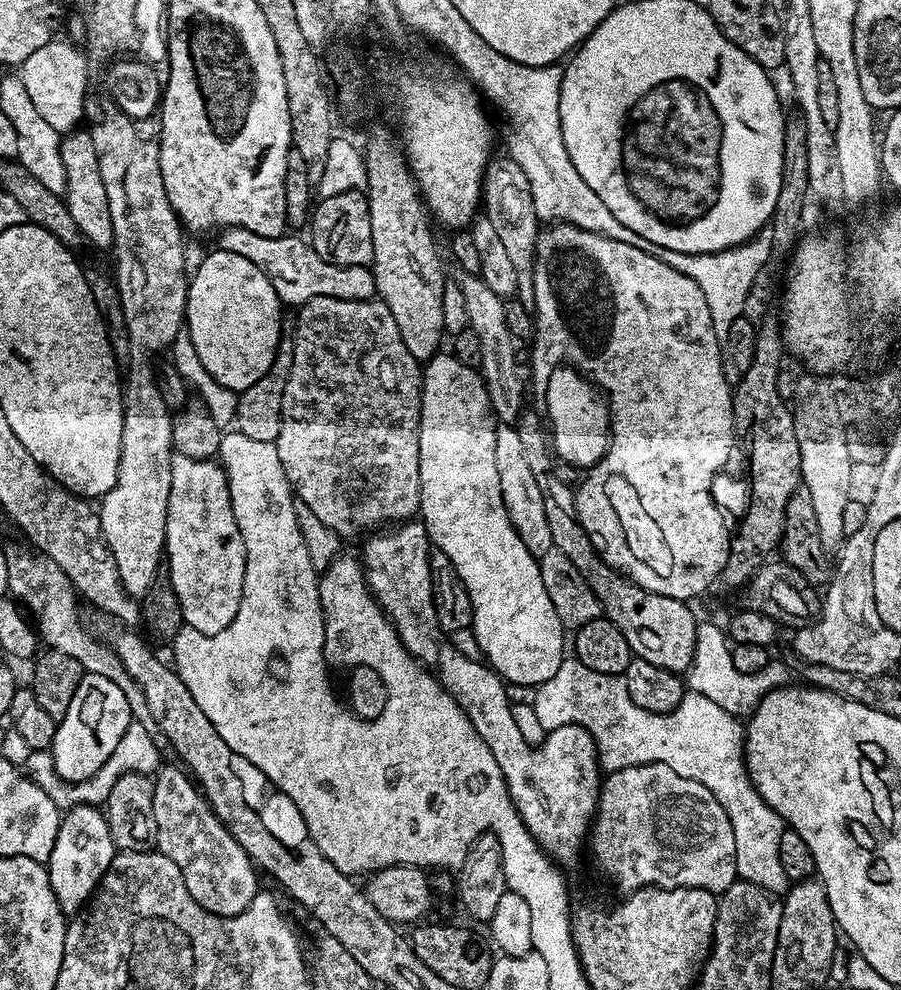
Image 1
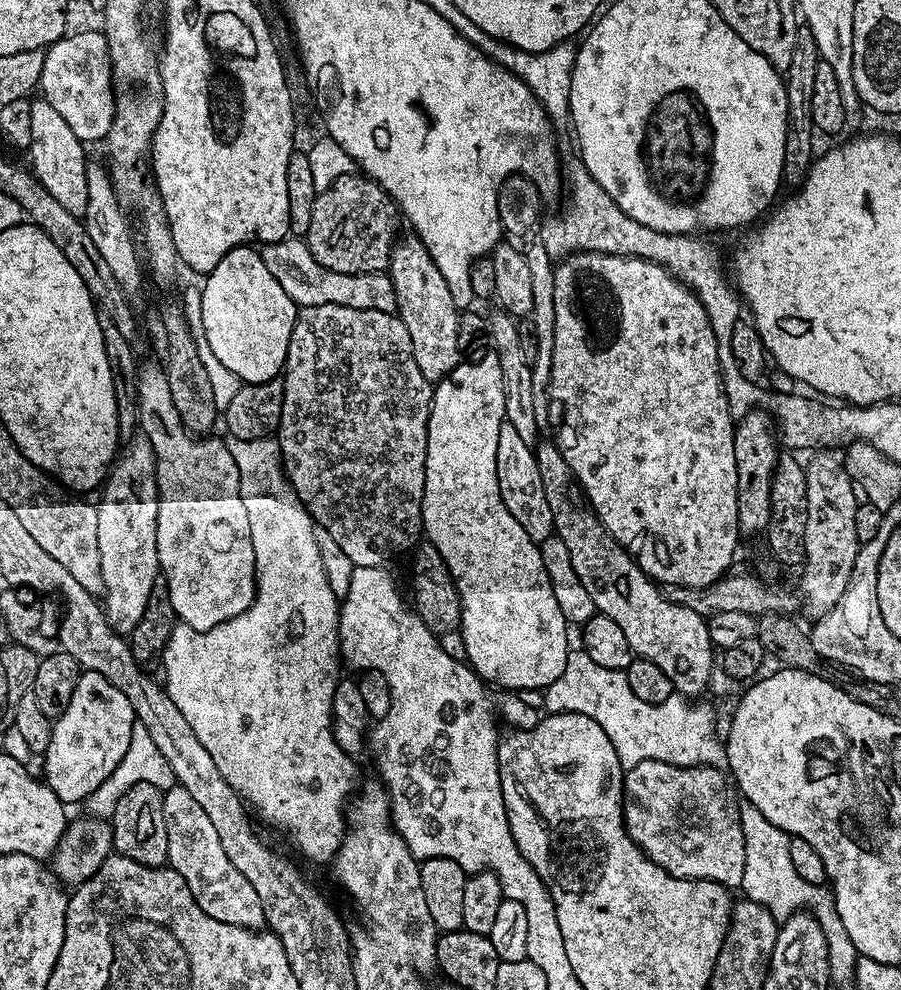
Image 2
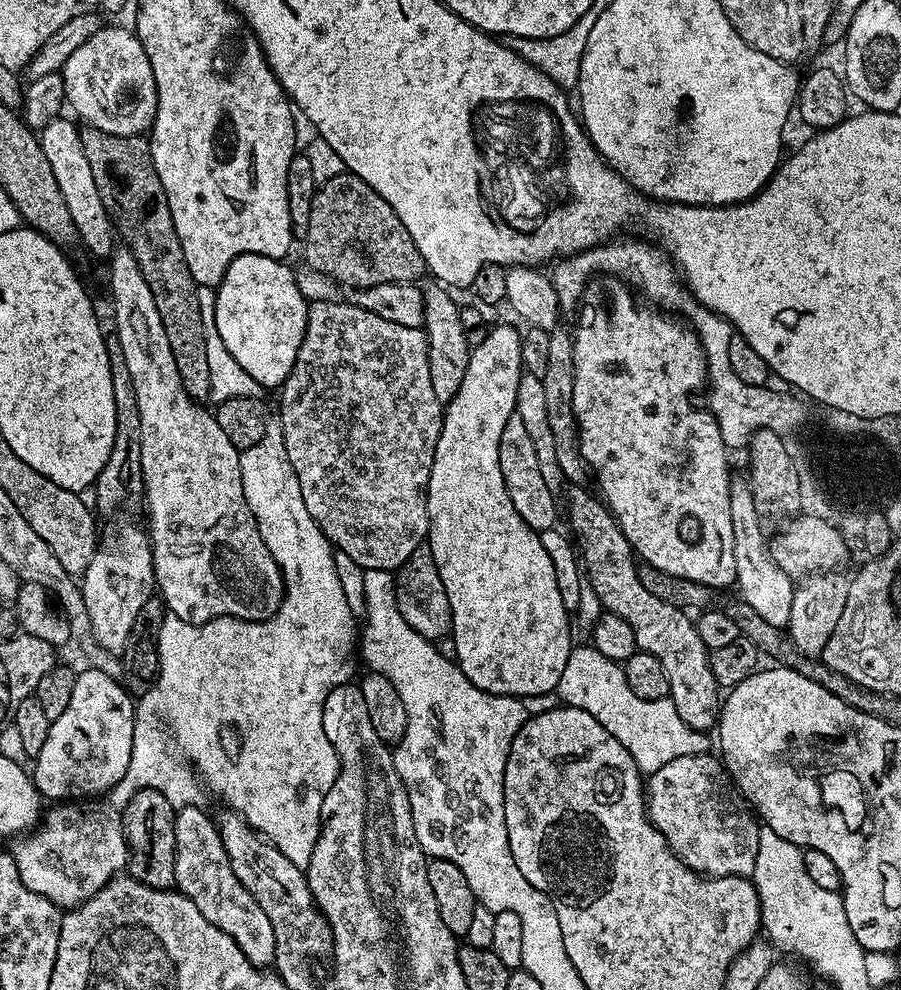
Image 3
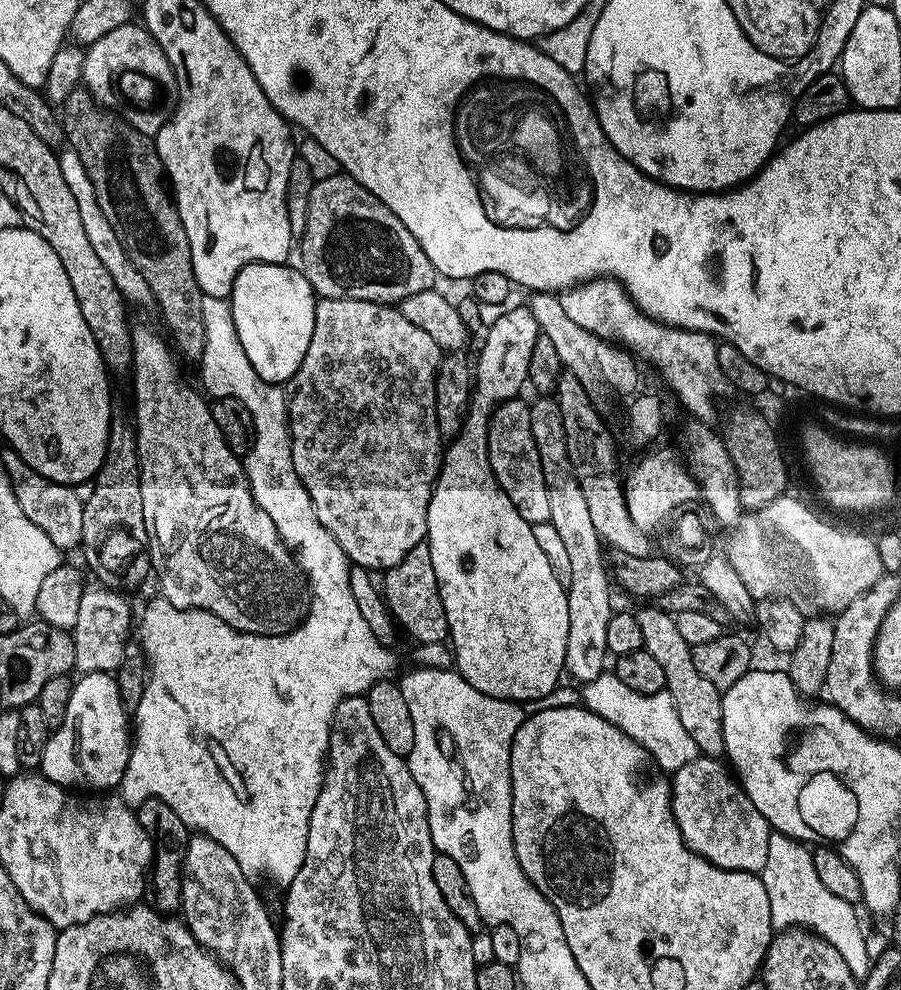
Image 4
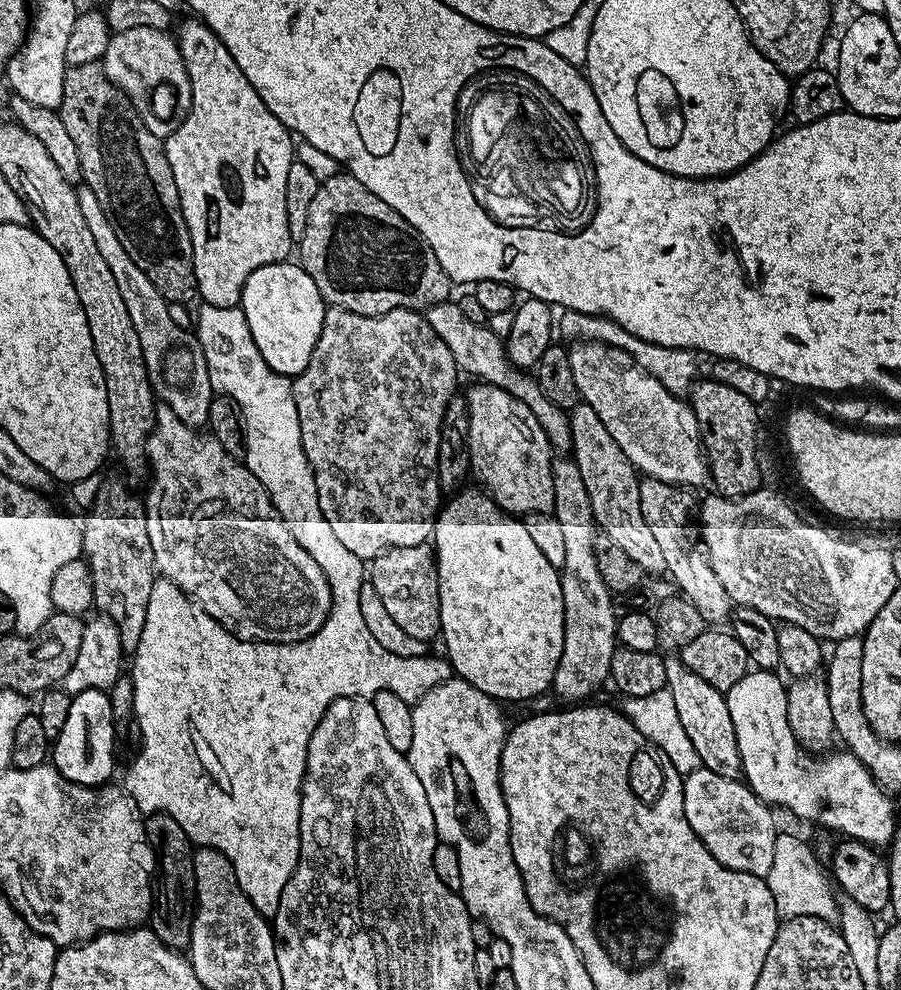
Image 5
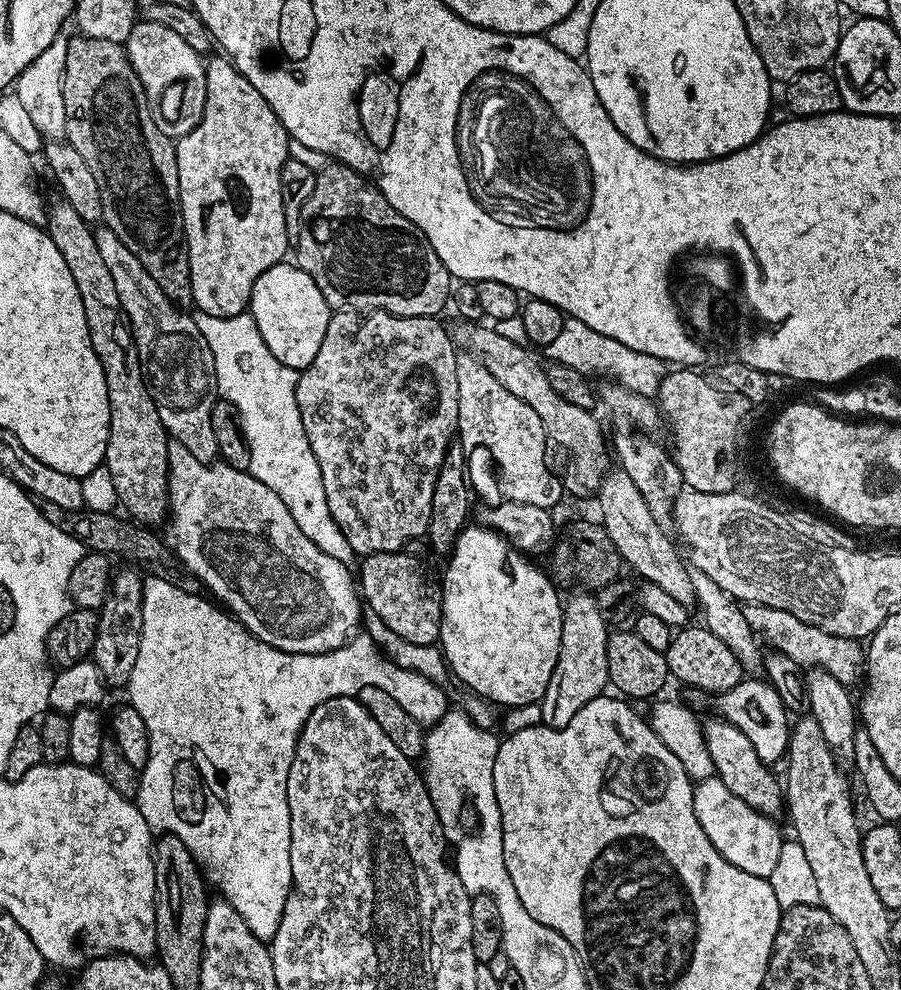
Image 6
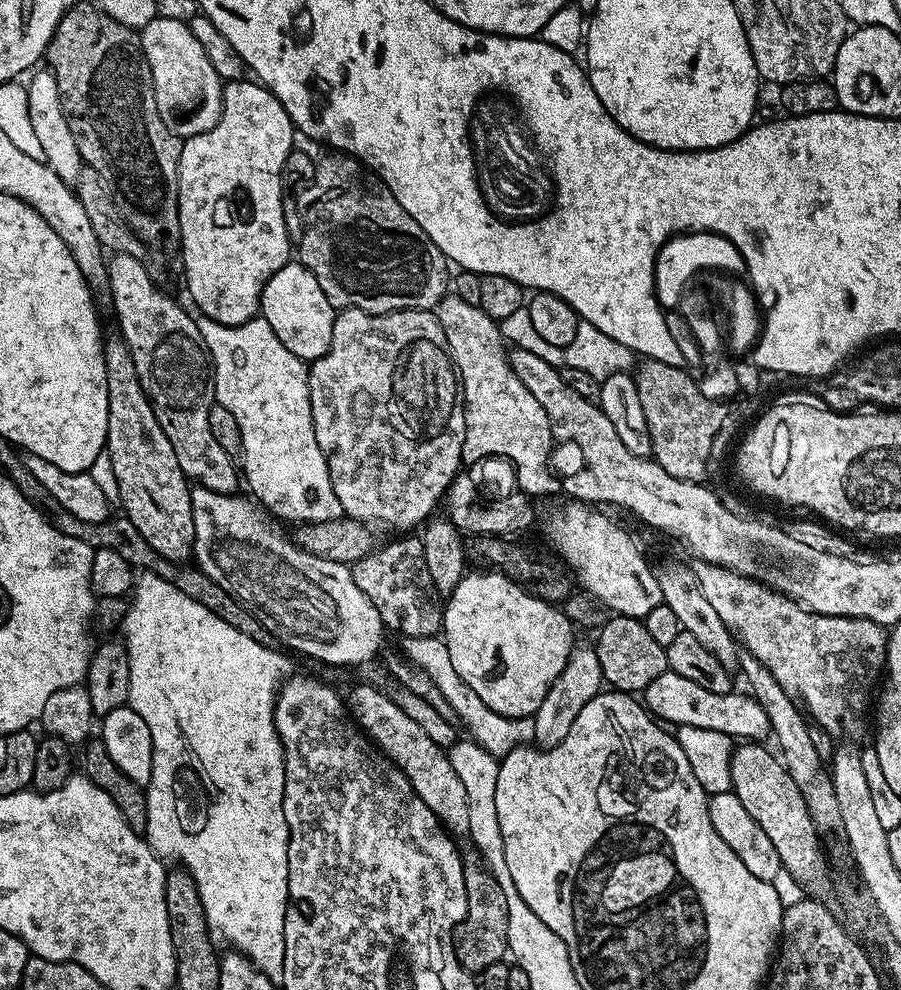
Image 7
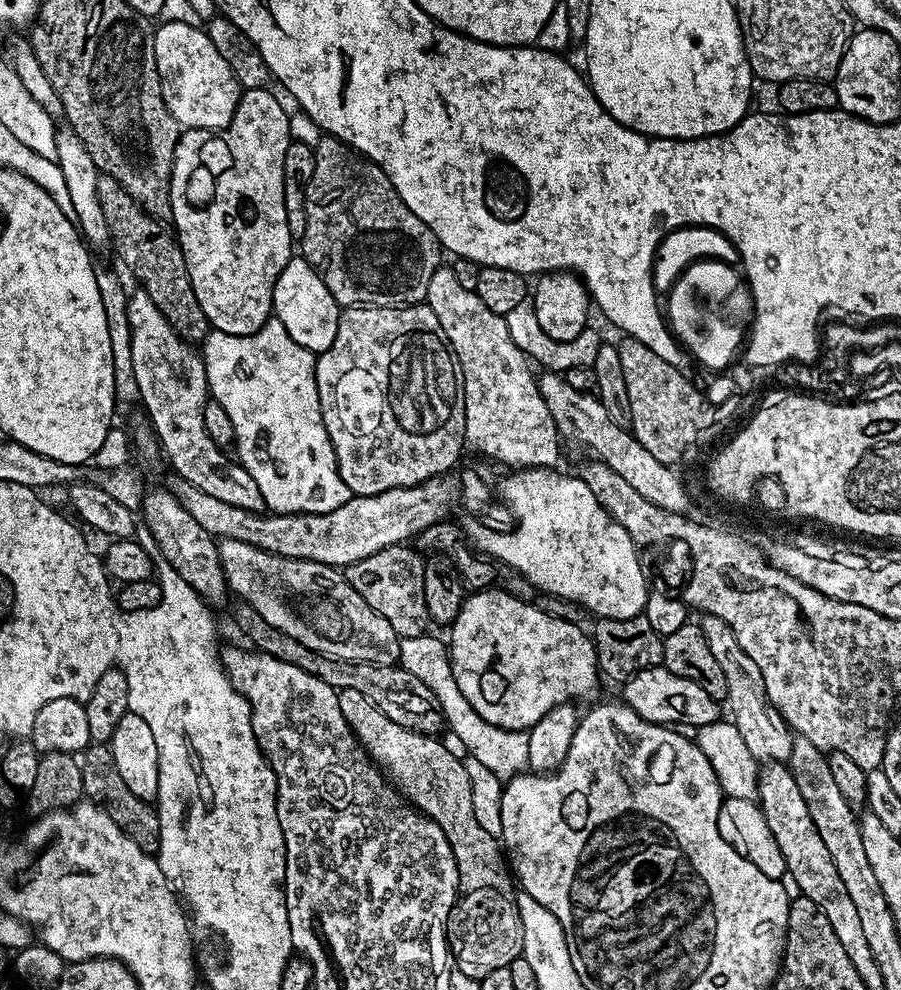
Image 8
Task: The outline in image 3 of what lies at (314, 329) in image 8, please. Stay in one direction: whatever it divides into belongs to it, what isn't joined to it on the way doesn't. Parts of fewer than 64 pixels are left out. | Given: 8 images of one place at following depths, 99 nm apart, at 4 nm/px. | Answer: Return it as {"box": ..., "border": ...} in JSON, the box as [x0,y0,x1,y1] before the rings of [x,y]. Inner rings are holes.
{"box":[214,254,309,389],"border":[[[242,254],[230,262],[222,282],[215,289],[216,307],[214,319],[216,329],[222,338],[222,346],[234,354],[234,362],[254,378],[265,389],[279,389],[290,374],[294,362],[298,358],[298,350],[306,334],[309,301],[304,299],[302,290],[298,290],[296,273],[287,268],[284,260],[275,260],[262,254]]]}

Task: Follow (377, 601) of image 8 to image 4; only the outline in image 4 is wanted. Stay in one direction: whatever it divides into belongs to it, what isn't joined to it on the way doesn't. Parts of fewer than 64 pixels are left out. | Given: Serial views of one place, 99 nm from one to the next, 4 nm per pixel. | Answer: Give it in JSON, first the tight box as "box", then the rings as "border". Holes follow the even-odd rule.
{"box":[382,543,449,645],"border":[[[427,543],[414,546],[414,550],[410,550],[410,554],[402,558],[402,562],[385,571],[382,578],[382,595],[392,619],[416,639],[417,645],[430,642],[443,644],[449,639],[448,623],[444,617],[444,607],[438,590],[438,578],[434,578],[434,562],[430,562]]]}

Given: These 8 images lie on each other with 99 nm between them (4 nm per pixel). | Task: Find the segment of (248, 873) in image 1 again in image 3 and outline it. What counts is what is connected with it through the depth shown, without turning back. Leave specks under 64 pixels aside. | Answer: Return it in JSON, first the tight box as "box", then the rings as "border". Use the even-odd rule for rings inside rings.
{"box":[174,807,276,970],"border":[[[181,807],[174,822],[175,887],[183,896],[190,898],[198,910],[202,910],[202,918],[206,918],[206,922],[218,926],[218,930],[230,934],[230,938],[238,942],[248,961],[261,970],[267,969],[276,959],[274,926],[270,926],[266,910],[254,902],[254,894],[250,894],[250,890],[238,882],[238,874],[234,874],[230,866],[230,858],[226,854],[226,846],[222,846],[215,819],[207,816],[202,809],[192,807]]]}

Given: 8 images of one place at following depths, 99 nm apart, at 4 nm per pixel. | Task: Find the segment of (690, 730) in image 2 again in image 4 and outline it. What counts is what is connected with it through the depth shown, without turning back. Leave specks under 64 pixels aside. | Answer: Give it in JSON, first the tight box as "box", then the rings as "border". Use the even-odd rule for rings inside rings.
{"box":[582,670,698,774],"border":[[[605,670],[598,678],[594,678],[582,688],[582,704],[594,714],[606,718],[618,730],[625,732],[634,742],[643,746],[645,753],[657,764],[664,774],[675,774],[686,762],[696,759],[698,749],[694,738],[682,726],[682,718],[678,718],[678,710],[674,706],[674,698],[668,691],[658,694],[638,694],[638,690],[630,690],[622,678]]]}

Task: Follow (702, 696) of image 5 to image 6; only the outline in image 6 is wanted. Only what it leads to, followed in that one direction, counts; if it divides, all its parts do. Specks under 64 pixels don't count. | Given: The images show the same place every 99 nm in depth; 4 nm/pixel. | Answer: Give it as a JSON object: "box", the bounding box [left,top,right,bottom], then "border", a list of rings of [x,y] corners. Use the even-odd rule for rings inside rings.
{"box":[702,718,786,817],"border":[[[723,718],[715,719],[705,719],[702,725],[706,738],[706,750],[710,750],[716,775],[722,782],[726,782],[726,787],[733,794],[738,794],[738,798],[746,802],[746,806],[758,810],[763,816],[779,817],[779,812],[781,815],[786,804],[786,792],[781,781],[779,784],[775,774],[772,773],[773,769],[764,764],[762,758],[758,758],[758,750],[754,750],[754,742],[750,742],[750,738],[746,738],[746,734],[738,730],[738,726],[734,726]]]}

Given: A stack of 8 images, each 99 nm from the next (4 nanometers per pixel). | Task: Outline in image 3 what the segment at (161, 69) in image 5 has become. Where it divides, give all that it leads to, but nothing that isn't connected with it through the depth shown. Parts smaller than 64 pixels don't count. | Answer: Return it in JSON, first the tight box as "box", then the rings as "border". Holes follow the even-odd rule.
{"box":[62,26,158,136],"border":[[[102,26],[94,38],[82,42],[66,58],[62,75],[67,107],[73,108],[87,127],[119,136],[139,136],[151,129],[158,106],[154,70],[150,70],[150,58],[131,27]]]}

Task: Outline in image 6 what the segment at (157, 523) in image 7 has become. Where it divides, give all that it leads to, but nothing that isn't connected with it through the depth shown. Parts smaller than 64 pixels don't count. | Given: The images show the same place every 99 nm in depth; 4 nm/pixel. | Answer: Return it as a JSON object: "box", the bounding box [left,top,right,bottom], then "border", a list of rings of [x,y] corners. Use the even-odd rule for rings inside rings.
{"box":[46,202,170,526],"border":[[[57,202],[51,205],[46,216],[48,236],[58,246],[62,258],[66,258],[66,266],[70,266],[70,274],[74,278],[74,286],[78,286],[78,298],[82,298],[82,310],[86,310],[86,326],[90,330],[90,342],[94,346],[94,354],[98,354],[98,362],[102,362],[102,374],[106,374],[106,394],[110,402],[110,430],[106,442],[106,454],[103,467],[108,468],[108,480],[133,521],[144,526],[156,526],[167,517],[168,510],[168,445],[170,437],[167,428],[162,426],[162,418],[158,418],[158,410],[154,406],[154,398],[150,398],[150,390],[144,381],[144,371],[138,358],[136,339],[132,327],[128,324],[126,314],[122,310],[122,301],[118,298],[118,289],[114,286],[114,278],[102,254],[98,254],[98,242],[95,231],[78,218],[74,206]]]}

